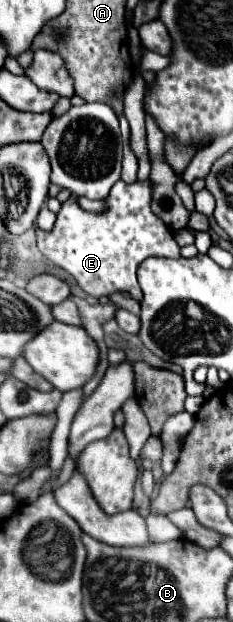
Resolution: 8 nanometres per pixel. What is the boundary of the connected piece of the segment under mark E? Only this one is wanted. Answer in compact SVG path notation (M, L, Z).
M117 181L107 197L107 205L109 209L101 215L87 213L79 207L77 197L71 195L61 203L53 231L37 231L37 245L51 263L73 275L79 287L91 297L121 291L139 301L143 293L135 277L135 267L147 257L181 257L181 247L175 243L171 229L151 213L149 181L133 185Z

